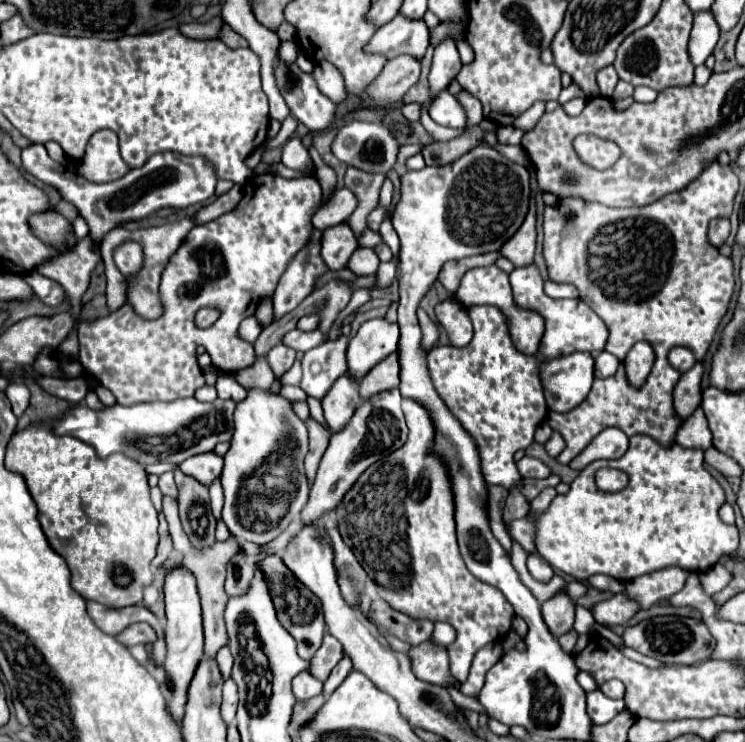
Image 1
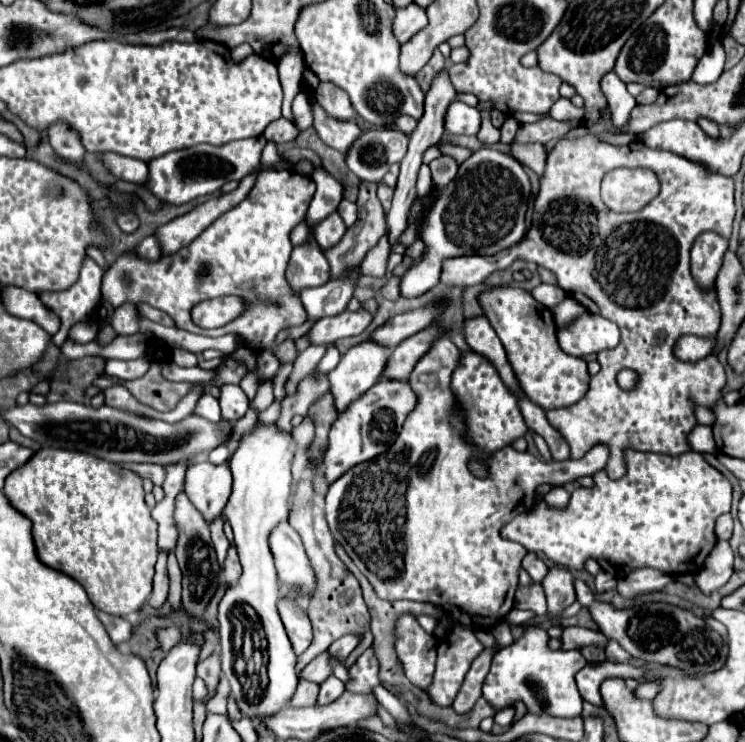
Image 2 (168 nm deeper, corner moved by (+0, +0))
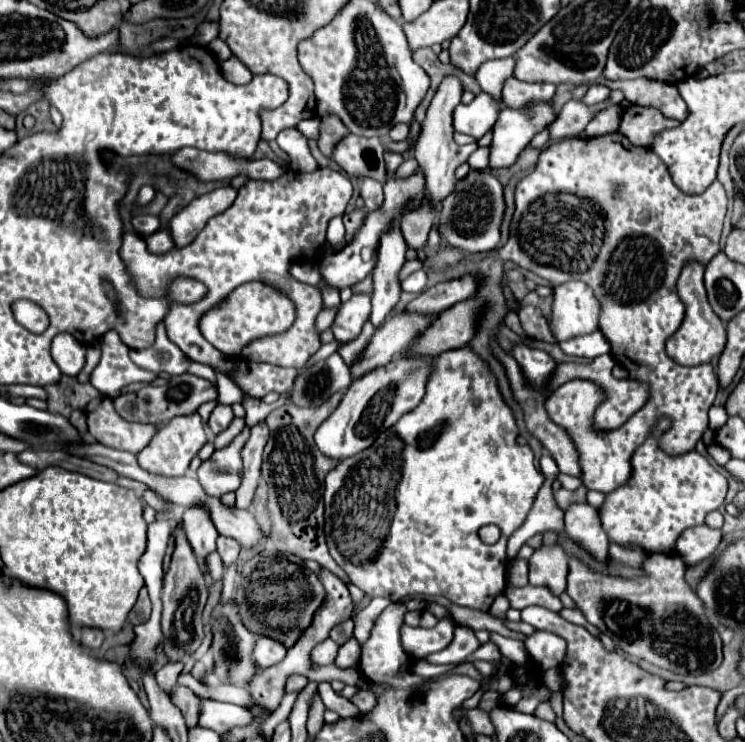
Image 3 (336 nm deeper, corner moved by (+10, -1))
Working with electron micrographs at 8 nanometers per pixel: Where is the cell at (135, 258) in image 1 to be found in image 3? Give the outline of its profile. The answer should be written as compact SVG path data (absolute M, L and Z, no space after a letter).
M160 230L160 232L146 236L146 244L148 244L148 250L152 250L154 254L162 254L162 252L168 252L174 248L168 230Z

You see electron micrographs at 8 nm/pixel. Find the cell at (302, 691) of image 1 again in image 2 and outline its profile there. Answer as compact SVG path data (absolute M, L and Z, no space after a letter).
M324 651L306 665L306 669L300 673L300 679L322 683L330 675L332 675L332 655L328 651Z

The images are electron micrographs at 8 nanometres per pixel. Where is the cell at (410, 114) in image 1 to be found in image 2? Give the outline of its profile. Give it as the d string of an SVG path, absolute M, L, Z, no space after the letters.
M400 115L398 121L396 121L396 129L402 131L402 133L406 133L406 135L410 135L416 129L416 123L418 123L416 119L412 119L408 115Z

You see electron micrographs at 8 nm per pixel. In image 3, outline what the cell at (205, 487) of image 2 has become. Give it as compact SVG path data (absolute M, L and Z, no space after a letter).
M188 506L182 514L182 524L190 546L194 546L194 554L198 556L200 564L204 564L206 554L216 550L218 538L218 530L210 518L210 510L206 510L204 506Z

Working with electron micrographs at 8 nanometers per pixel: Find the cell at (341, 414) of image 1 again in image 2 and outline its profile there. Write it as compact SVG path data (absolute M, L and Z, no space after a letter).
M374 339L358 343L342 355L338 367L328 373L332 395L338 411L344 411L354 399L380 381L390 351Z

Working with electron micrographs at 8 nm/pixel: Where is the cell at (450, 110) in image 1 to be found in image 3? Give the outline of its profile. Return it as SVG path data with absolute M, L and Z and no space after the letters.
M478 94L470 104L458 104L454 110L454 130L470 134L476 140L492 130L500 114L500 104L492 100L490 94Z

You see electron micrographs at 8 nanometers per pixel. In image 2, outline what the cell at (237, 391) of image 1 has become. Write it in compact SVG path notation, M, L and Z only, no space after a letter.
M224 385L220 395L220 411L224 421L238 421L248 411L248 397L238 385Z

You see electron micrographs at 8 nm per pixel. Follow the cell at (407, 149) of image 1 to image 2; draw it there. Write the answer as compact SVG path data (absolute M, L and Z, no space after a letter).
M441 145L440 150L442 154L447 154L451 157L453 157L458 165L460 166L467 158L469 158L473 151L471 151L468 148L460 147L460 146L454 146L454 145Z

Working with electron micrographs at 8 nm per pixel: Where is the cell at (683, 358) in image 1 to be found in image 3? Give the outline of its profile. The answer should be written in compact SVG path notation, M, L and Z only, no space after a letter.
M690 262L684 264L682 274L678 278L678 296L686 306L686 318L682 326L668 338L666 342L666 352L668 356L682 364L682 366L698 366L704 362L710 362L714 356L720 356L726 344L726 326L724 322L712 312L708 300L706 300L706 290L704 290L704 264L700 262Z

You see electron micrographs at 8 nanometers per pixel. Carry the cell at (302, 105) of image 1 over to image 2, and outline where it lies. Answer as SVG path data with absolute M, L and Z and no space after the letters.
M312 99L312 107L314 107L314 129L318 131L320 139L328 147L340 153L348 153L348 149L352 147L352 141L360 137L362 129L354 121L332 121L332 117L328 117L314 99Z

